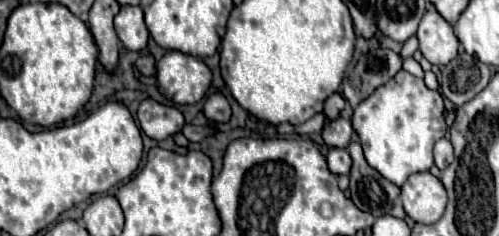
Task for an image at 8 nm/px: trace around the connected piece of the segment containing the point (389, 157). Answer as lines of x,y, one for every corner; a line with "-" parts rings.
401,69
353,111
351,121
367,163
387,181
401,187
411,173
429,171
433,167
433,143
447,131
443,111
441,95
427,89
423,79

